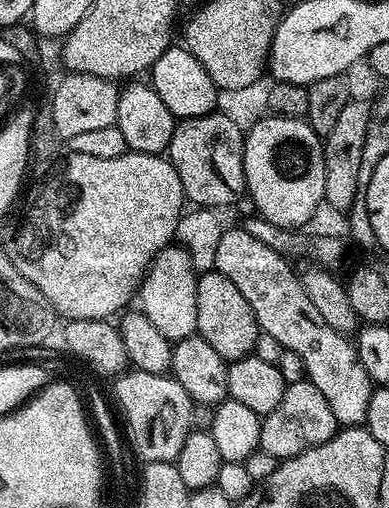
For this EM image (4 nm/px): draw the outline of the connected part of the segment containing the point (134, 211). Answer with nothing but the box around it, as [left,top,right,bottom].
[18,151,184,319]

